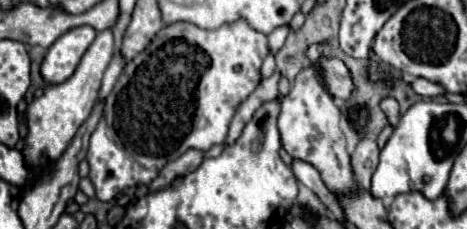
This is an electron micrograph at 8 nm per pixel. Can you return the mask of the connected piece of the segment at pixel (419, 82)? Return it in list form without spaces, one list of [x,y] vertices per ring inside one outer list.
[[[414,78],[414,80],[410,82],[410,86],[412,86],[412,90],[414,90],[416,94],[428,96],[428,98],[436,98],[436,96],[444,94],[444,88],[440,88],[440,84],[434,84],[434,82],[424,80],[424,78]]]

